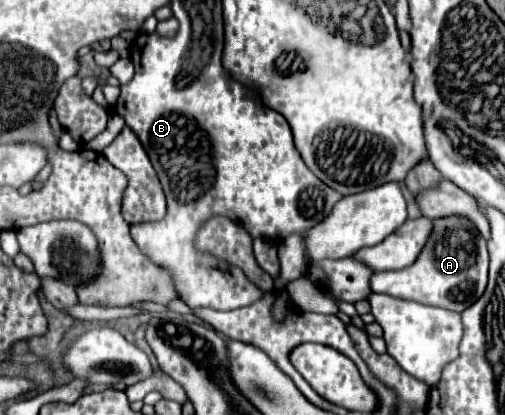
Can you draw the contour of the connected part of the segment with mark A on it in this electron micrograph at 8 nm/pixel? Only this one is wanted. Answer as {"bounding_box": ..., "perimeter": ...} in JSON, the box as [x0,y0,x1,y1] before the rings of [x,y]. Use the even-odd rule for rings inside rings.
{"bounding_box":[372,218,488,312],"perimeter":[[[438,218],[432,220],[432,236],[424,244],[412,266],[392,272],[372,274],[372,292],[388,294],[402,300],[416,300],[446,310],[462,312],[472,306],[484,292],[488,282],[488,250],[482,234],[468,218]]]}

